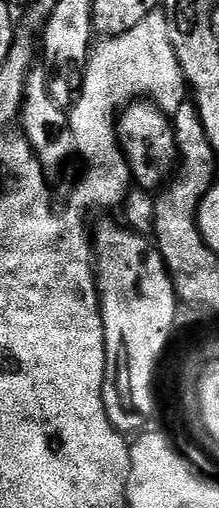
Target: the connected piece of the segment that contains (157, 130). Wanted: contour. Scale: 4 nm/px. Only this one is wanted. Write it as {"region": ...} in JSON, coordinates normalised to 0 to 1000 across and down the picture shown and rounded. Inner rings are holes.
{"region":[[[612,201],[534,230],[534,276],[589,323],[603,360],[630,370],[717,374],[795,344],[817,315],[790,238],[694,201]]]}

